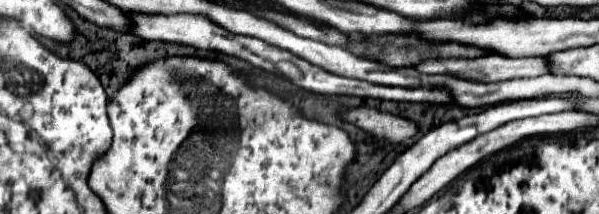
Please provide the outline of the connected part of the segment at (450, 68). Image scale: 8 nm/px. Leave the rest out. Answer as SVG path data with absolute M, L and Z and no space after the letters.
M486 54L480 58L430 58L414 66L422 74L454 74L474 82L502 82L548 74L544 58L510 58Z

